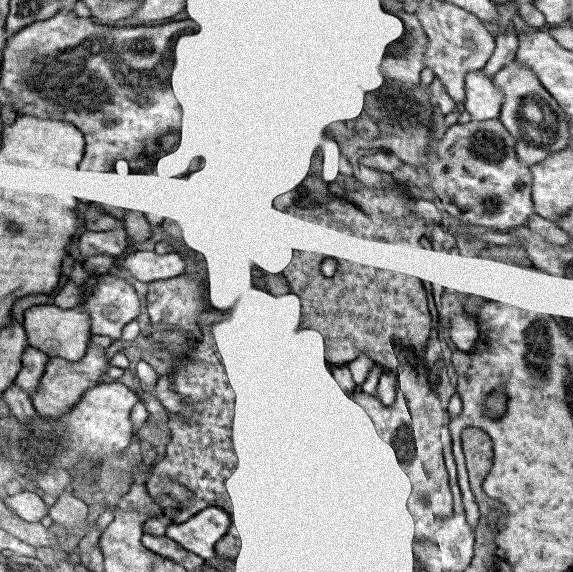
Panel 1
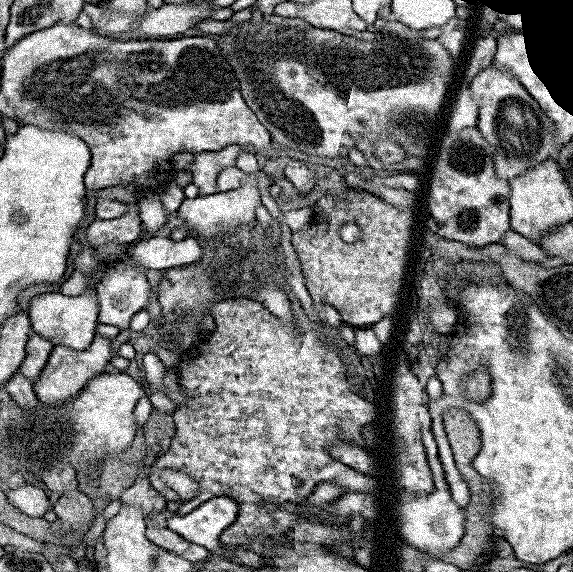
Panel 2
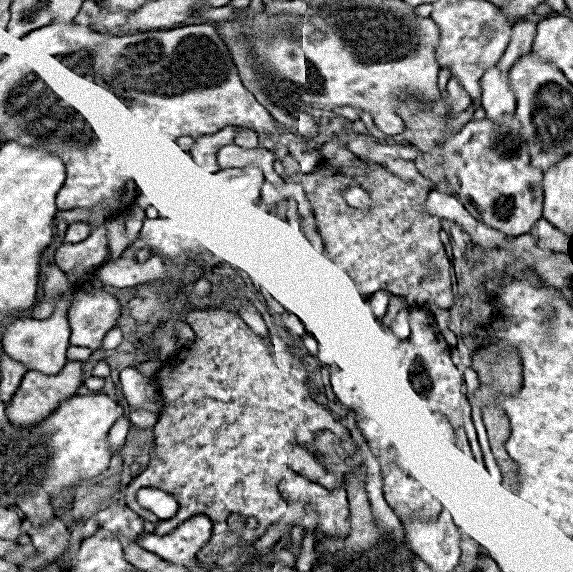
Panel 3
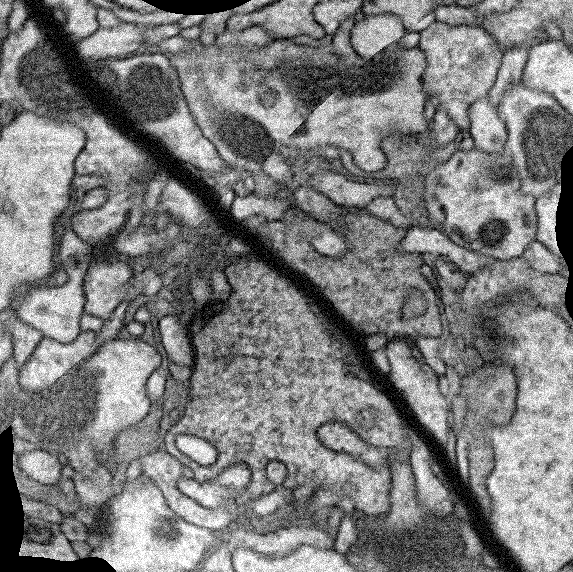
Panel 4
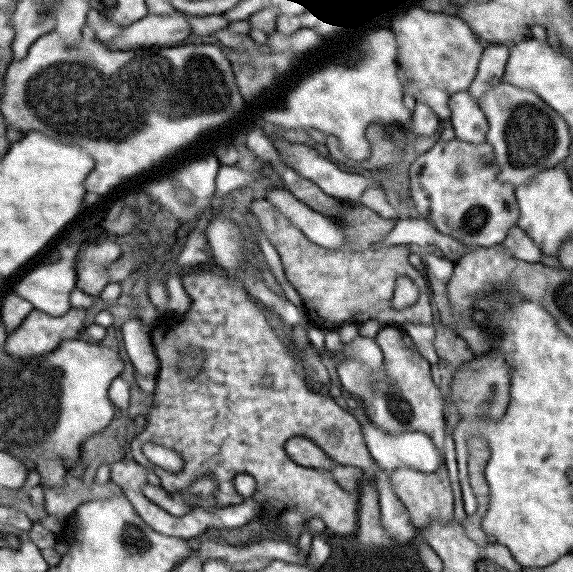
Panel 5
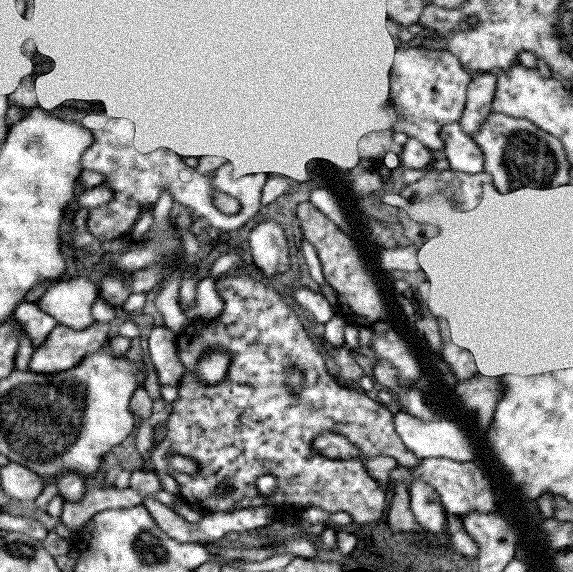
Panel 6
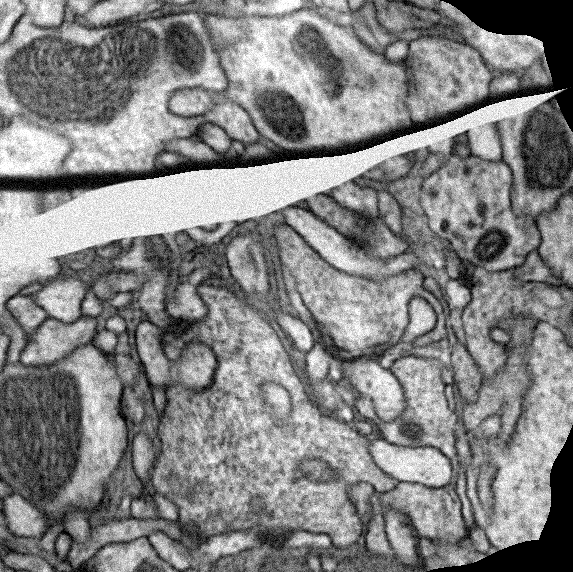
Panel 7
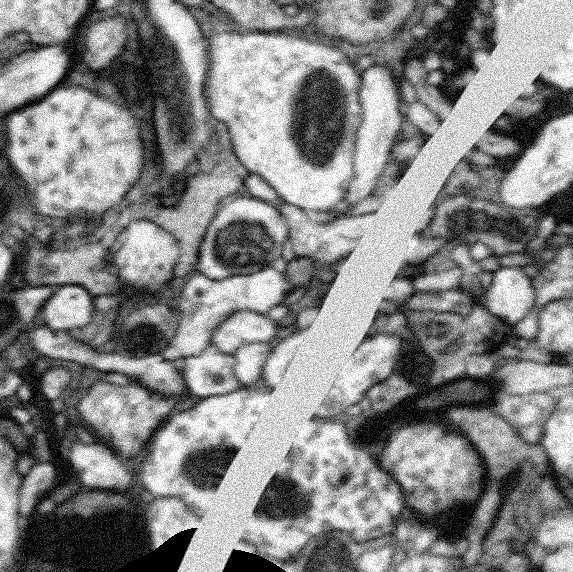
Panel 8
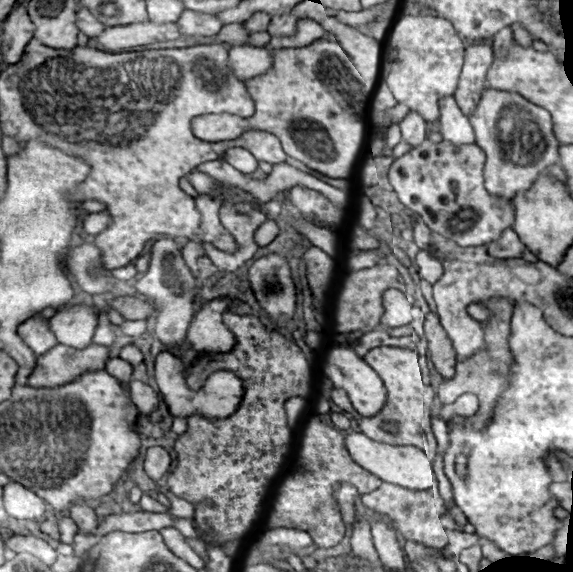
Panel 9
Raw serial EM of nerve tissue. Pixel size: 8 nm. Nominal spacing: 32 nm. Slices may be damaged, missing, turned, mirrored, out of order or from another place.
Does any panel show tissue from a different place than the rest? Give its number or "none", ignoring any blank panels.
8

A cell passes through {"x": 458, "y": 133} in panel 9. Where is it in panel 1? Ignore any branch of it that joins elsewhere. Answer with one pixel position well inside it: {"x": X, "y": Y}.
{"x": 484, "y": 99}

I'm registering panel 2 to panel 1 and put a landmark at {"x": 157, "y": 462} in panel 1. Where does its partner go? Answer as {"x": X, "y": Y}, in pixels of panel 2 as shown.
{"x": 161, "y": 455}

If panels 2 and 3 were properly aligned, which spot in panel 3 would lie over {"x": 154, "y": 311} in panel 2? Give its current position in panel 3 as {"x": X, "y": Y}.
{"x": 129, "y": 327}

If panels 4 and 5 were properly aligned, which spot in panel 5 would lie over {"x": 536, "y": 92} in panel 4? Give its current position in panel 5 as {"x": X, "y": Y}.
{"x": 518, "y": 86}

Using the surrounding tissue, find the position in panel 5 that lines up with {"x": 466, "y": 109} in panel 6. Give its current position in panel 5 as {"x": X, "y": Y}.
{"x": 475, "y": 80}

